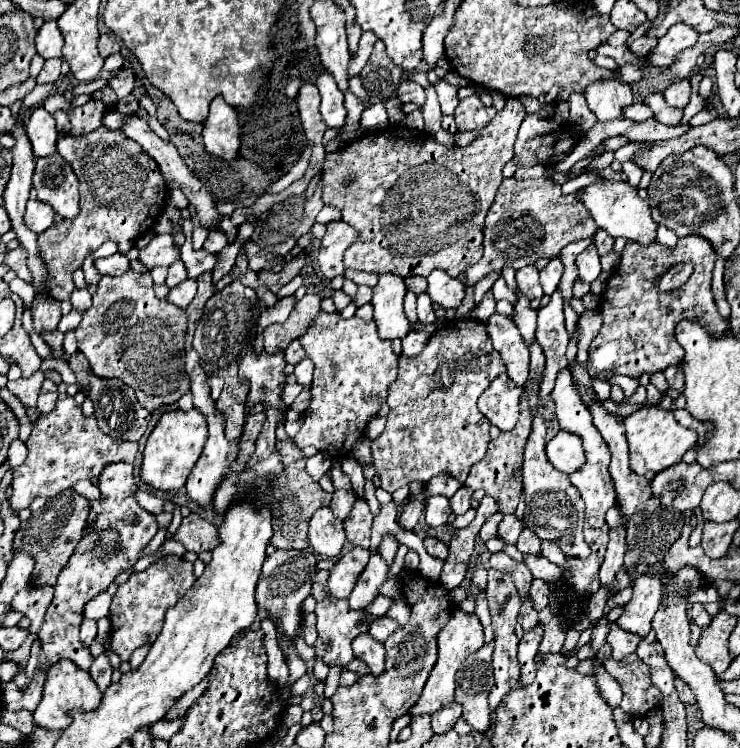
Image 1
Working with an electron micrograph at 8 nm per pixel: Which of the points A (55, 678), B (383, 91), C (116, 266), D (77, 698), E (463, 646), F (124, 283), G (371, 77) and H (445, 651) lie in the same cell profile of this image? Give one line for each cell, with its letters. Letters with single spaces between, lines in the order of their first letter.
A D
B G
C
E H
F

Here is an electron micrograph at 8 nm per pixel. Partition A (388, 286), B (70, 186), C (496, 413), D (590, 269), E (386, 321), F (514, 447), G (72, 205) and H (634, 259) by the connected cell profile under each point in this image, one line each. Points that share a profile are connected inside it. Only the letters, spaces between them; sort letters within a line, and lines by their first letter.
A E
B G
C
D
F
H

